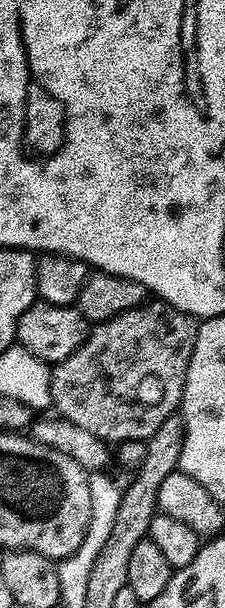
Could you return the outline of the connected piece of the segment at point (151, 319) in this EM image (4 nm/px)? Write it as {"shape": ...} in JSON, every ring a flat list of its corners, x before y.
{"shape":[[158,299,148,300,108,321,92,324,81,347,51,369,54,412,108,443,129,439,146,441,157,427,161,427,161,423,165,423,165,419,176,416,182,406,185,375,189,371,189,359,197,343,198,330,196,318]]}

